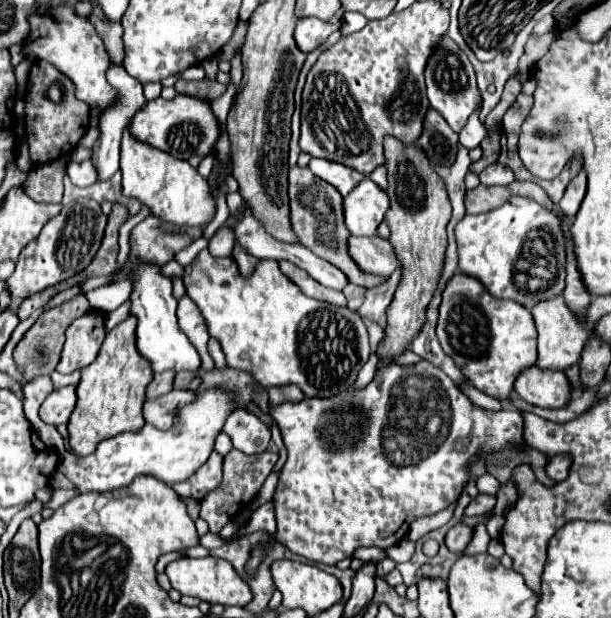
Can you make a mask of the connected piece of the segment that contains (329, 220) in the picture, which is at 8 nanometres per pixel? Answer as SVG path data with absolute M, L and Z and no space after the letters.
M294 165L290 167L290 175L288 175L288 195L290 195L292 229L304 247L314 251L314 255L340 267L350 279L350 283L364 285L370 289L370 287L376 287L380 281L384 281L384 277L362 273L358 265L348 257L346 239L350 237L350 231L346 231L346 223L342 219L342 199L344 197L338 193L338 189L330 187L330 183L326 183L324 179L318 179L308 167Z

